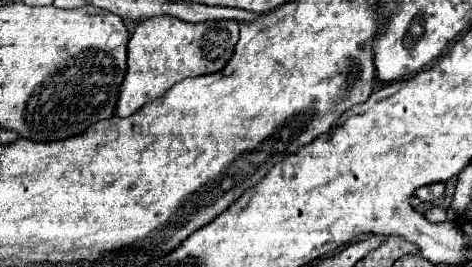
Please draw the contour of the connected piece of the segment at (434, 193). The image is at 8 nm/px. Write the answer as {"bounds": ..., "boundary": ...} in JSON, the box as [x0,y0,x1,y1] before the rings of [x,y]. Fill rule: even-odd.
{"bounds":[415,183,445,203],"boundary":[[[443,183],[425,185],[425,187],[421,187],[421,189],[415,191],[415,195],[417,195],[421,201],[427,201],[427,203],[433,203],[433,201],[443,199],[443,193],[445,193],[445,185],[443,185]]]}

